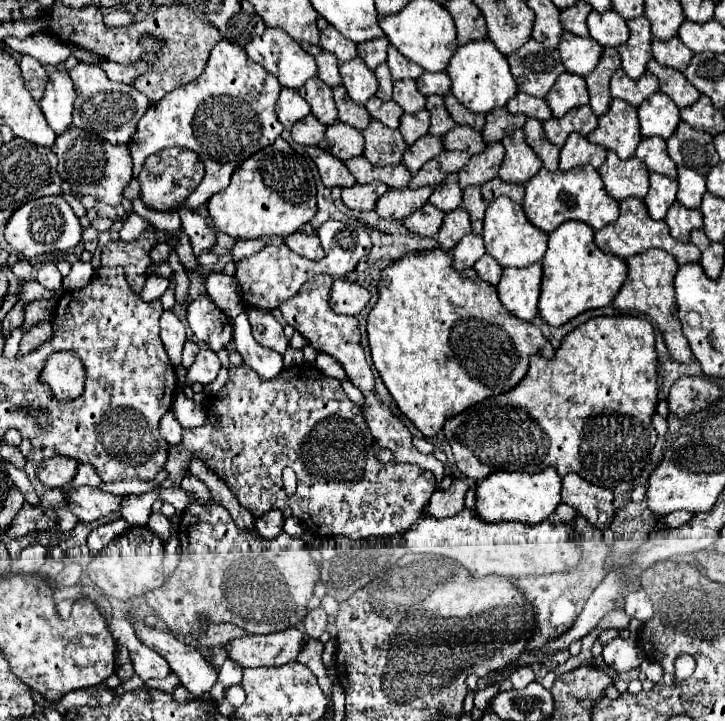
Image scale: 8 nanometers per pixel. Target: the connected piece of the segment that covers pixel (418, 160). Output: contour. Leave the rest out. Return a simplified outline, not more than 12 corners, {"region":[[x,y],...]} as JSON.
{"region":[[422,136],[402,162],[412,174],[444,150],[442,138]]}

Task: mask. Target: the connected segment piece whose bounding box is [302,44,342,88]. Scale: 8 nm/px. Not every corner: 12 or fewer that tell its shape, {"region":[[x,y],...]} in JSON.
{"region":[[312,44],[302,46],[316,58],[318,78],[332,88],[342,84],[338,58]]}

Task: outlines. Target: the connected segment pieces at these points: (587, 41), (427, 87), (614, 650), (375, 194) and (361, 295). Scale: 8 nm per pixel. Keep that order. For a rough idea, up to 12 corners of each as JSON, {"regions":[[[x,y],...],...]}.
{"regions":[[[564,32],[560,52],[568,72],[588,76],[604,48]],[[424,72],[416,84],[424,96],[446,96],[450,76]],[[616,636],[602,658],[618,672],[634,670],[644,656],[636,642]],[[384,182],[342,188],[350,210],[370,212],[388,190]],[[334,280],[330,306],[358,316],[370,292],[358,282]]]}

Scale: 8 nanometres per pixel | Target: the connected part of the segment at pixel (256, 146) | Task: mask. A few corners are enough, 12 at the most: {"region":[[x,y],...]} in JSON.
{"region":[[218,42],[204,74],[152,104],[130,140],[144,160],[196,152],[198,210],[282,134],[280,82],[244,48]]}

